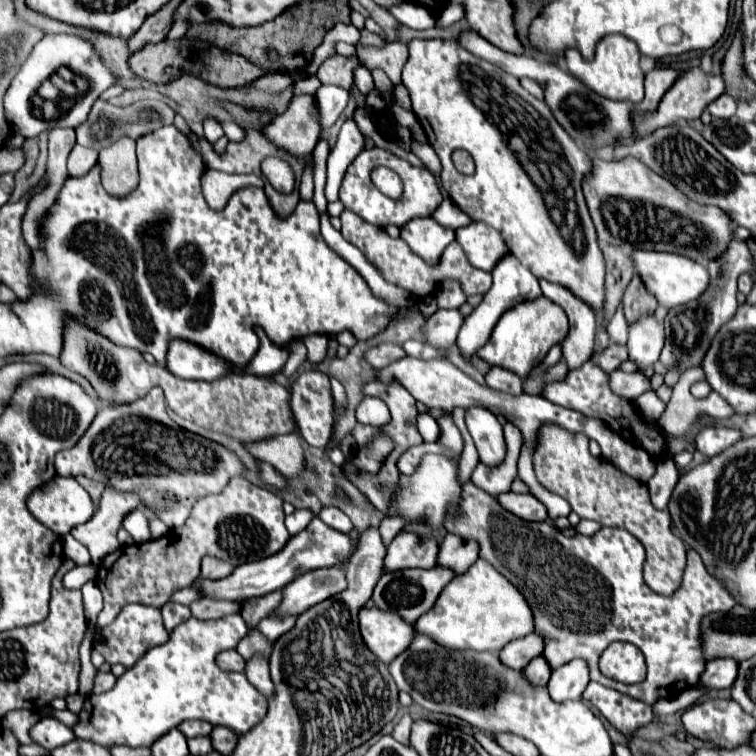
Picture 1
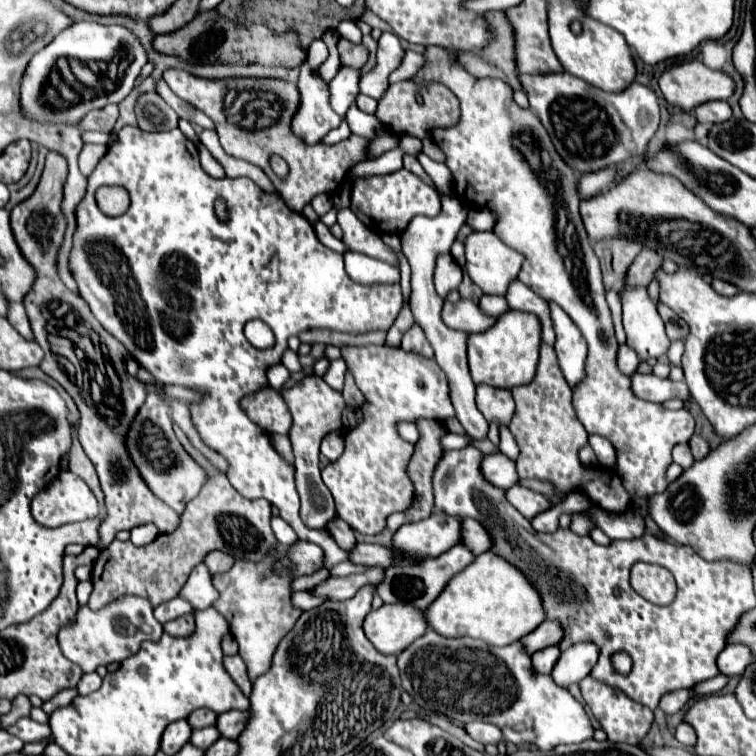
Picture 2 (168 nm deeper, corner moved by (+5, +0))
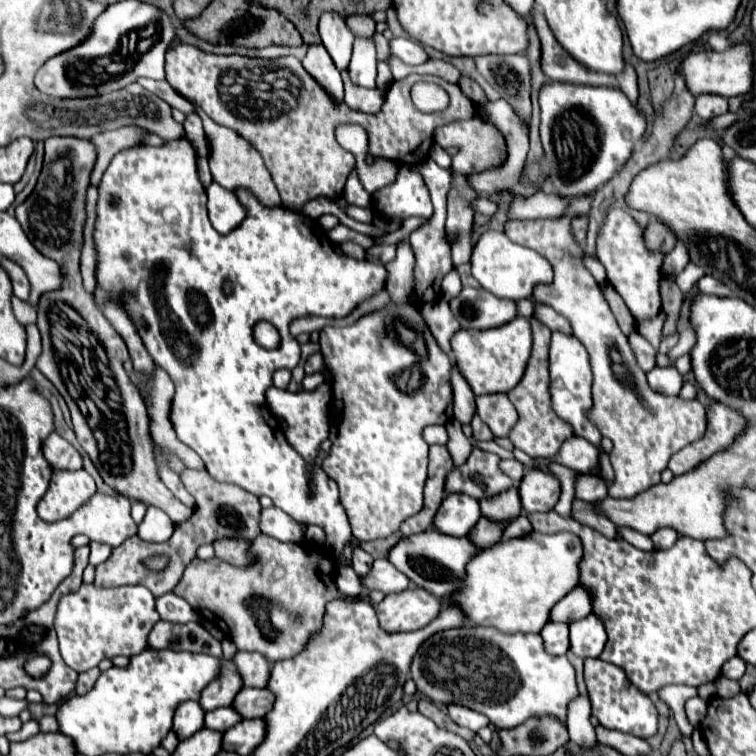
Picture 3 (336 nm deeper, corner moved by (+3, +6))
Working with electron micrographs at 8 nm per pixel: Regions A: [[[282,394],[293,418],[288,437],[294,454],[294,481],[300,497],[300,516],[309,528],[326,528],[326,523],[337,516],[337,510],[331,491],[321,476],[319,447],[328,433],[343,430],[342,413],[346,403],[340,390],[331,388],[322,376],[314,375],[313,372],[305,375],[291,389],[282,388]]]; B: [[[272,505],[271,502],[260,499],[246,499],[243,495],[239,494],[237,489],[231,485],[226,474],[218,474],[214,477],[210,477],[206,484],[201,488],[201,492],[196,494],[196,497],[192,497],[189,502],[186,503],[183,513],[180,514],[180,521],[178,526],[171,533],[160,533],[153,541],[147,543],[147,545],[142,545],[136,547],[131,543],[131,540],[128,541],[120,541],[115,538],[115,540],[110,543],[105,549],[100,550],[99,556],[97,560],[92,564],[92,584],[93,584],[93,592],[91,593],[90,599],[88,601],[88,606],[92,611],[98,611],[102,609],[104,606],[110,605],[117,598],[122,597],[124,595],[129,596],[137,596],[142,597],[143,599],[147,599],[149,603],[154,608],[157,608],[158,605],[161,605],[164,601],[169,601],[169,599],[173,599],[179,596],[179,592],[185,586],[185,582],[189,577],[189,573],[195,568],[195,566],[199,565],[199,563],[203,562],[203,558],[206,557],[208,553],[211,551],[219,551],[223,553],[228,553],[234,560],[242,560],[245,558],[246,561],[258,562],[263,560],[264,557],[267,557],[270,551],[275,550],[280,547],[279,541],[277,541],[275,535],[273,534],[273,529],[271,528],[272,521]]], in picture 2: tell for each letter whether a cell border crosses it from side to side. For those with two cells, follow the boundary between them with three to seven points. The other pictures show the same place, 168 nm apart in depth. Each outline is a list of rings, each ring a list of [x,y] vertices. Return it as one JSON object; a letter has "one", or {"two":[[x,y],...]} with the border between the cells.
{"A":"one","B":"one"}

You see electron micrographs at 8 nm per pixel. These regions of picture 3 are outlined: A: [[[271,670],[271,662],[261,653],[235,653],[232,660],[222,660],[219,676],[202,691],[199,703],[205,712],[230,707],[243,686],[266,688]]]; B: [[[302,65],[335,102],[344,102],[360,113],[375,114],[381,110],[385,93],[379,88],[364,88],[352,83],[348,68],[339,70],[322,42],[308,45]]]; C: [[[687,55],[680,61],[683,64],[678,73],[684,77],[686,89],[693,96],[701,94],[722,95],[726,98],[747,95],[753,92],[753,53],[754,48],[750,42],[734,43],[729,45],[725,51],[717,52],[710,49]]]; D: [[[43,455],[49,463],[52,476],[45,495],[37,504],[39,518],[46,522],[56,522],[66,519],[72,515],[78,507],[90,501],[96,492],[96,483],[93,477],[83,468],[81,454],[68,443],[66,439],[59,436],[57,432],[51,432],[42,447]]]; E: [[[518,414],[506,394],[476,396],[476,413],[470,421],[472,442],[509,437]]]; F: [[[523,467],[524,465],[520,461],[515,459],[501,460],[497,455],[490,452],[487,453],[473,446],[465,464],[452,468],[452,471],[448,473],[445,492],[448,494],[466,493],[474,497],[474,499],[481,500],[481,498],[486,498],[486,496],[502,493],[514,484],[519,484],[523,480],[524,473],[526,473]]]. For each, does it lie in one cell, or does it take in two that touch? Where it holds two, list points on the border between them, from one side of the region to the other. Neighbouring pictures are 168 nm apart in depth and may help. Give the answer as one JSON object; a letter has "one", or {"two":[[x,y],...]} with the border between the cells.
{"A":{"two":[[232,660],[240,674],[243,685]]},"B":{"two":[[340,70],[339,74],[343,84],[344,101]]},"C":"one","D":{"two":[[82,468],[67,469],[52,470]]},"E":{"two":[[476,411],[486,425],[494,438]]},"F":{"two":[[501,460],[498,466],[510,478],[513,484]]}}

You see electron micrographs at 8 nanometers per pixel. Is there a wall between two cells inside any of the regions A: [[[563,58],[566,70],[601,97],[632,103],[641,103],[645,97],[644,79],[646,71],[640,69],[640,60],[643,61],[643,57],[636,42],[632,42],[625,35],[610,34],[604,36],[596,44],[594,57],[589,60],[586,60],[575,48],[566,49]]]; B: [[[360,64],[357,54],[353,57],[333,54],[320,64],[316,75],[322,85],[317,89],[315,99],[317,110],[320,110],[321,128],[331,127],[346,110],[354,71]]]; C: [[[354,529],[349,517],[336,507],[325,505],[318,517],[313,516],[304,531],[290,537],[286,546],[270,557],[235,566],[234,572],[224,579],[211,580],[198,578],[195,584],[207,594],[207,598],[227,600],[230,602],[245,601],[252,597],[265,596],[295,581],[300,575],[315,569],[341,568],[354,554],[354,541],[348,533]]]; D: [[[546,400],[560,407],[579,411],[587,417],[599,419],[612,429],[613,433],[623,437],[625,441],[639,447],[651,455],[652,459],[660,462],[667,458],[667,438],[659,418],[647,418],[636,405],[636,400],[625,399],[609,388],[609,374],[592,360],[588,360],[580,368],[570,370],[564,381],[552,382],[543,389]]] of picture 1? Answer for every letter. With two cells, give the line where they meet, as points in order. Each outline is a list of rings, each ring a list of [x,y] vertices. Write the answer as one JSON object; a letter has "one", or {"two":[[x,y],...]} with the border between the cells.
{"A":"one","B":{"two":[[322,84],[331,83],[348,90]]},"C":{"two":[[318,517],[335,530],[345,534]]},"D":"one"}

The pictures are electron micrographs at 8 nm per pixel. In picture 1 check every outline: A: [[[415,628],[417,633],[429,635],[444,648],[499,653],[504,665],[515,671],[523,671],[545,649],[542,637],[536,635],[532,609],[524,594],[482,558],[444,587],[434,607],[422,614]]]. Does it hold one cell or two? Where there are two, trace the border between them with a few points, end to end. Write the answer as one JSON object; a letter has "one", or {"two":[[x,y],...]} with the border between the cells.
{"A":{"two":[[534,632],[515,638],[498,652]]}}

